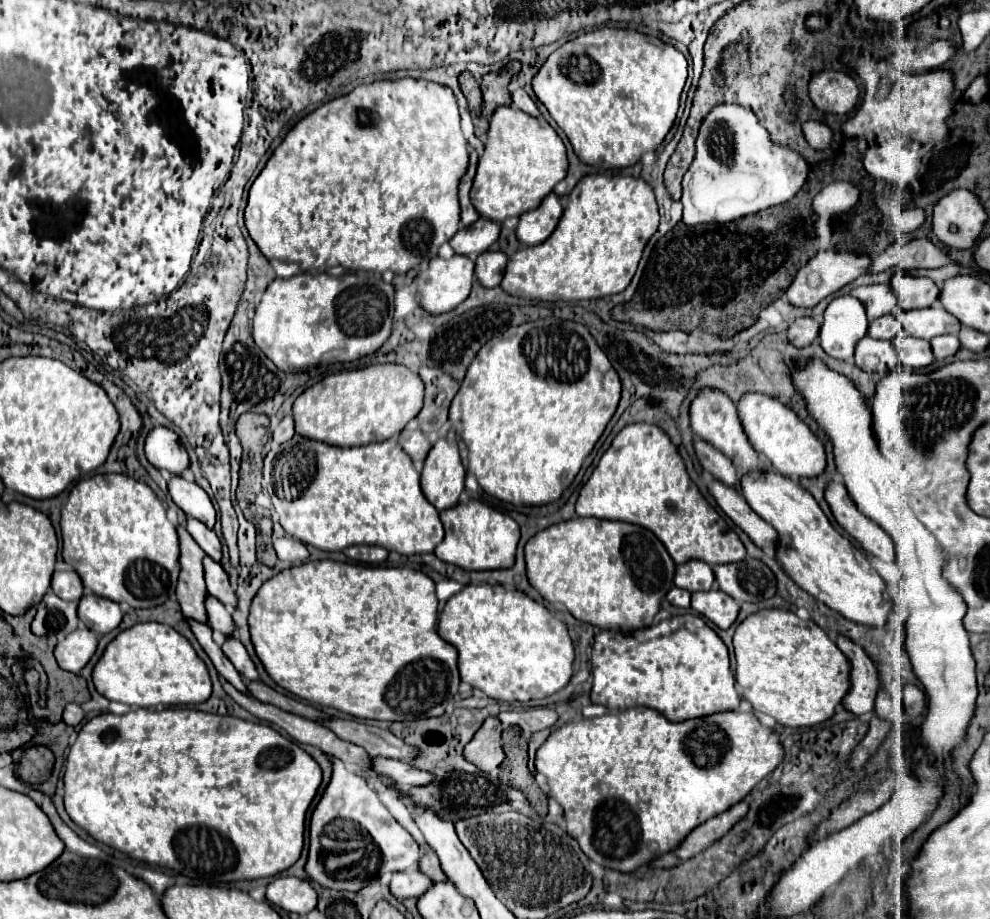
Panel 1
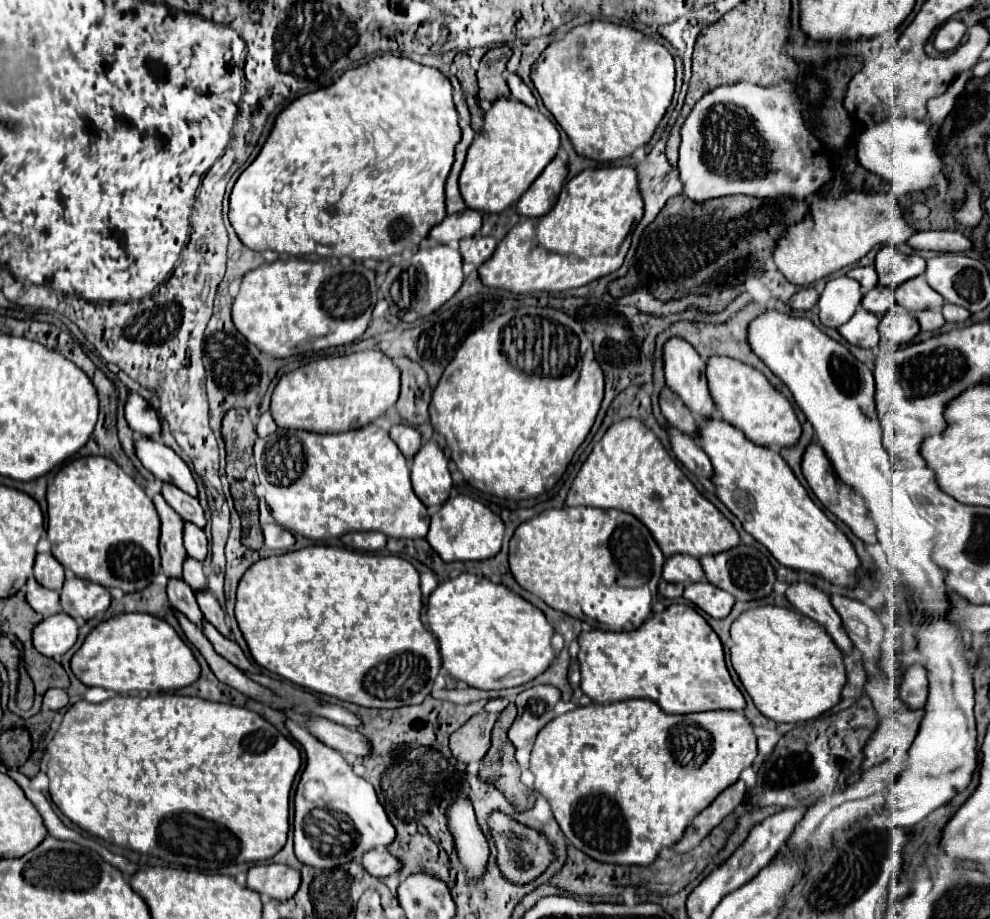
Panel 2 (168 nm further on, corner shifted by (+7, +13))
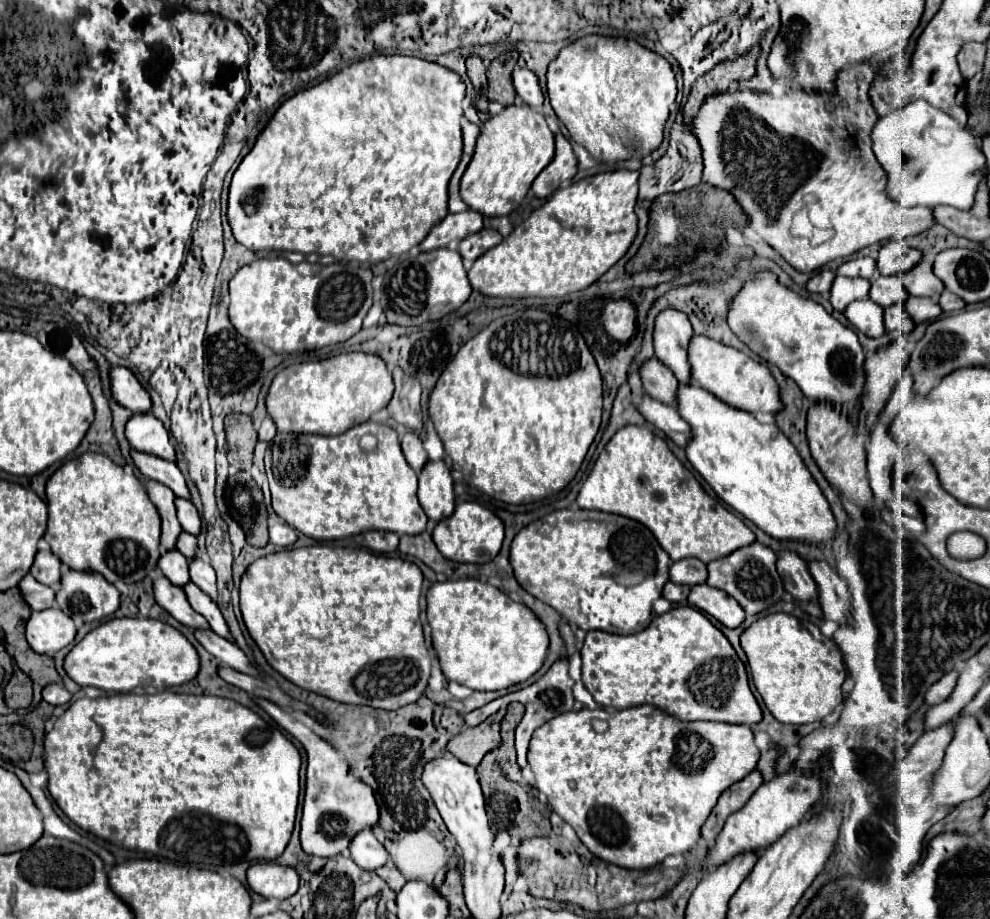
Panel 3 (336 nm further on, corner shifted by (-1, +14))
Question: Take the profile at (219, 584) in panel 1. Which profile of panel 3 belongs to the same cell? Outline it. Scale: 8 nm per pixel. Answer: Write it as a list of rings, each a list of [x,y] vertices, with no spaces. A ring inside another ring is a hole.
[[[175,499],[175,505],[177,505],[177,517],[179,517],[183,531],[193,533],[197,537],[201,533],[201,517],[199,517],[195,505],[187,499]]]

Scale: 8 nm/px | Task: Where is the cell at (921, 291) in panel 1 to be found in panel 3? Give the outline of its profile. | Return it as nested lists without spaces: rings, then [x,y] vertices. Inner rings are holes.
[[[889,241],[879,249],[877,269],[881,275],[901,275],[921,261],[921,251],[905,245],[903,241]]]

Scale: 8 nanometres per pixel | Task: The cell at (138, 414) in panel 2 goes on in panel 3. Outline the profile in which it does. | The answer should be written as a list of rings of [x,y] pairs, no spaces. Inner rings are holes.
[[[125,367],[111,369],[111,391],[113,397],[131,413],[149,413],[151,411],[151,397],[137,381],[137,377]]]

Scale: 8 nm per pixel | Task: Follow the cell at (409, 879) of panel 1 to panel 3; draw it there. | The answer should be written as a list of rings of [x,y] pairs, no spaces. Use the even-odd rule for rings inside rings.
[[[365,829],[361,831],[353,841],[351,841],[351,857],[353,861],[365,869],[365,871],[375,871],[381,865],[385,865],[385,861],[389,859],[387,849],[373,837],[373,831]]]

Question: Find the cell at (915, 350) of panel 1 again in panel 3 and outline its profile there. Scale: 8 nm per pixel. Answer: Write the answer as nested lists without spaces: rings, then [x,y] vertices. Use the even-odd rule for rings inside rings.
[[[891,305],[885,309],[885,327],[889,331],[899,331],[905,335],[905,333],[911,333],[915,329],[915,323],[905,313],[903,305]]]

